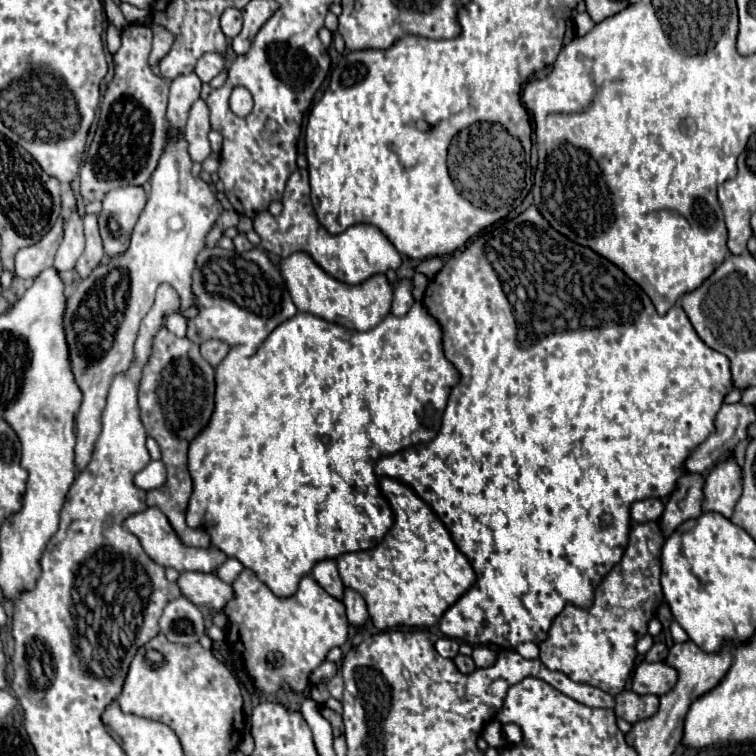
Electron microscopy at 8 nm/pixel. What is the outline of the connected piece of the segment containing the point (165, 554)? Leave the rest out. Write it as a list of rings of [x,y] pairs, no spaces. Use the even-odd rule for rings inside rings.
[[[146,508],[146,510],[142,510],[142,512],[136,512],[136,514],[128,516],[128,518],[124,520],[124,528],[126,528],[128,532],[132,532],[132,534],[140,540],[144,552],[146,552],[156,564],[160,564],[160,566],[164,566],[164,568],[170,566],[170,568],[174,568],[174,570],[178,570],[178,572],[184,572],[184,570],[192,570],[192,572],[214,572],[214,570],[226,560],[226,554],[220,552],[220,550],[214,548],[214,546],[210,546],[210,548],[190,548],[190,546],[184,546],[184,544],[178,540],[178,536],[174,534],[172,526],[168,524],[168,518],[160,512],[160,508]]]

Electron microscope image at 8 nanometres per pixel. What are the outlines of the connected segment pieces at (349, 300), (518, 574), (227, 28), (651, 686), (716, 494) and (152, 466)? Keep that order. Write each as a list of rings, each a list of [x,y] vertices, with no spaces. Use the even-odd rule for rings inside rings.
[[[296,252],[280,262],[280,272],[288,280],[288,292],[300,312],[310,312],[328,322],[340,324],[350,330],[372,330],[388,312],[394,296],[394,288],[384,274],[376,274],[362,284],[350,286],[328,276],[308,254]]]
[[[534,206],[512,220],[498,222],[484,230],[464,252],[456,252],[448,258],[444,268],[428,282],[422,304],[442,326],[444,356],[460,372],[460,382],[450,392],[438,436],[428,444],[416,444],[402,452],[382,456],[376,462],[374,472],[376,476],[388,476],[410,486],[416,496],[422,498],[444,522],[456,548],[470,560],[476,572],[474,586],[456,604],[452,604],[448,612],[444,612],[440,630],[446,636],[458,638],[470,646],[516,648],[522,642],[540,644],[546,640],[552,620],[564,610],[566,604],[576,608],[592,606],[596,586],[612,570],[612,566],[620,562],[620,556],[628,544],[630,504],[644,498],[670,496],[676,480],[682,476],[682,464],[688,454],[714,432],[716,412],[720,410],[726,392],[732,390],[730,360],[708,348],[696,336],[682,306],[674,306],[668,314],[660,316],[642,288],[620,268],[590,248],[580,248],[560,236]],[[604,514],[612,516],[610,524],[602,522]]]
[[[228,8],[220,18],[220,26],[226,38],[234,38],[242,28],[242,12],[236,8]]]
[[[642,662],[632,678],[632,690],[638,694],[662,696],[674,688],[678,682],[676,668],[666,662]]]
[[[732,456],[708,472],[704,496],[704,510],[714,510],[728,518],[732,516],[734,504],[742,496],[742,468]]]
[[[152,460],[142,472],[136,474],[134,484],[142,490],[154,490],[154,488],[160,488],[164,480],[166,480],[166,468],[162,460]]]

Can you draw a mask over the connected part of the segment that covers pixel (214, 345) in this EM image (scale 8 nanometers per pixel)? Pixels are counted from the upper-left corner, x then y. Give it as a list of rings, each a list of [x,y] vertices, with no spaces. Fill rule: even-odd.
[[[206,340],[204,344],[200,344],[200,352],[202,356],[212,364],[218,366],[222,362],[222,358],[226,356],[226,352],[230,350],[230,346],[222,340]]]

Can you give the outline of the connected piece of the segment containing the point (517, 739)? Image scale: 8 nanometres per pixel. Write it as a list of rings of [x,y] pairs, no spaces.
[[[504,724],[502,732],[504,732],[506,740],[512,742],[512,744],[520,744],[524,740],[524,736],[522,736],[522,732],[520,732],[520,728],[516,724]]]

